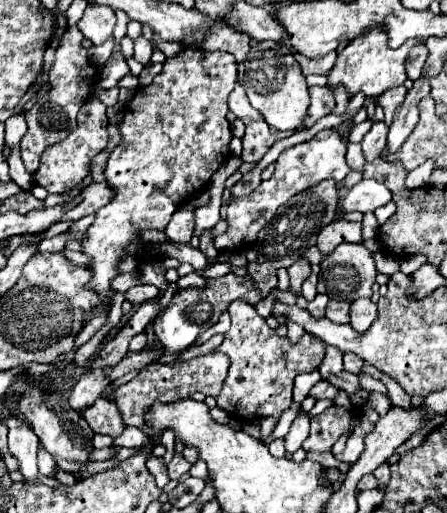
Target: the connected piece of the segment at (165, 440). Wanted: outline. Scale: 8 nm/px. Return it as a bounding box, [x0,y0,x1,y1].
[159,429,175,465]

